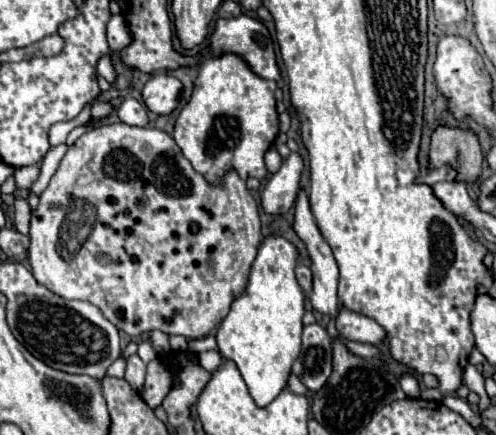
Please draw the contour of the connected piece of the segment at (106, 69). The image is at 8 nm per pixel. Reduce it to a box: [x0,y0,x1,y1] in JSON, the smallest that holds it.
[98,54,116,82]

